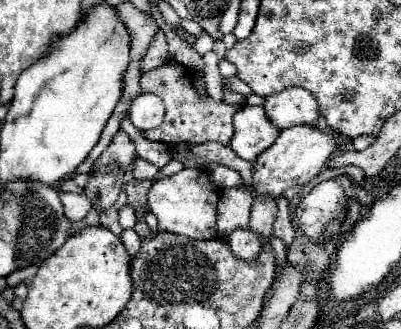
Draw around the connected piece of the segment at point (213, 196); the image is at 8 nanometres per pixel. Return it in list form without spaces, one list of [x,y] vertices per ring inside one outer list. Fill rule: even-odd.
[[[184,168],[183,171],[153,181],[149,189],[149,209],[157,217],[157,231],[169,231],[185,235],[191,239],[215,239],[217,229],[217,204],[220,190],[209,181],[205,171],[195,168]]]

